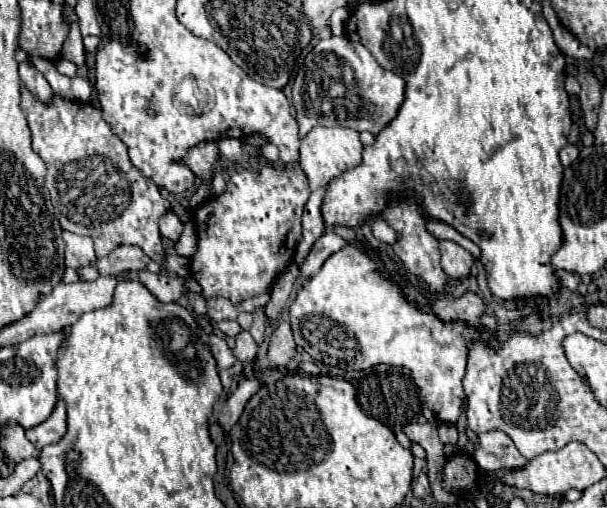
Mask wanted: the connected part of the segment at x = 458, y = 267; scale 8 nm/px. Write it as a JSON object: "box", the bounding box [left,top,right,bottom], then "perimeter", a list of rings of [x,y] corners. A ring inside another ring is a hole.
{"box":[439,240,473,280],"perimeter":[[[449,240],[439,242],[439,250],[441,250],[441,268],[447,276],[459,278],[459,280],[469,276],[473,258],[467,250],[463,250],[461,246],[457,246],[455,242],[449,242]]]}

